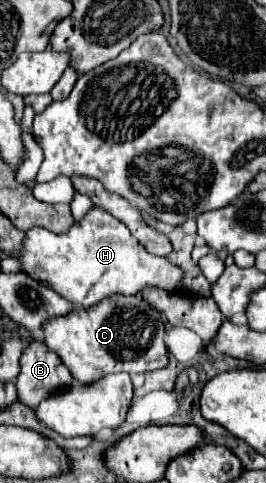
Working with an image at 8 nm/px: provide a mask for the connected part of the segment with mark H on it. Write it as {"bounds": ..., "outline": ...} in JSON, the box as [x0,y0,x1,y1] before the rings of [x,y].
{"bounds":[20,208,182,308],"outline":[[[92,208],[80,222],[74,222],[72,228],[66,234],[54,234],[46,228],[32,228],[26,232],[24,250],[20,254],[22,268],[28,276],[34,280],[48,284],[54,292],[58,292],[62,298],[72,302],[74,306],[90,308],[102,302],[108,296],[122,294],[122,296],[140,296],[144,288],[162,288],[170,294],[182,292],[182,270],[168,262],[168,258],[150,254],[128,230],[126,224],[122,224],[118,218],[108,214],[102,208]]]}

